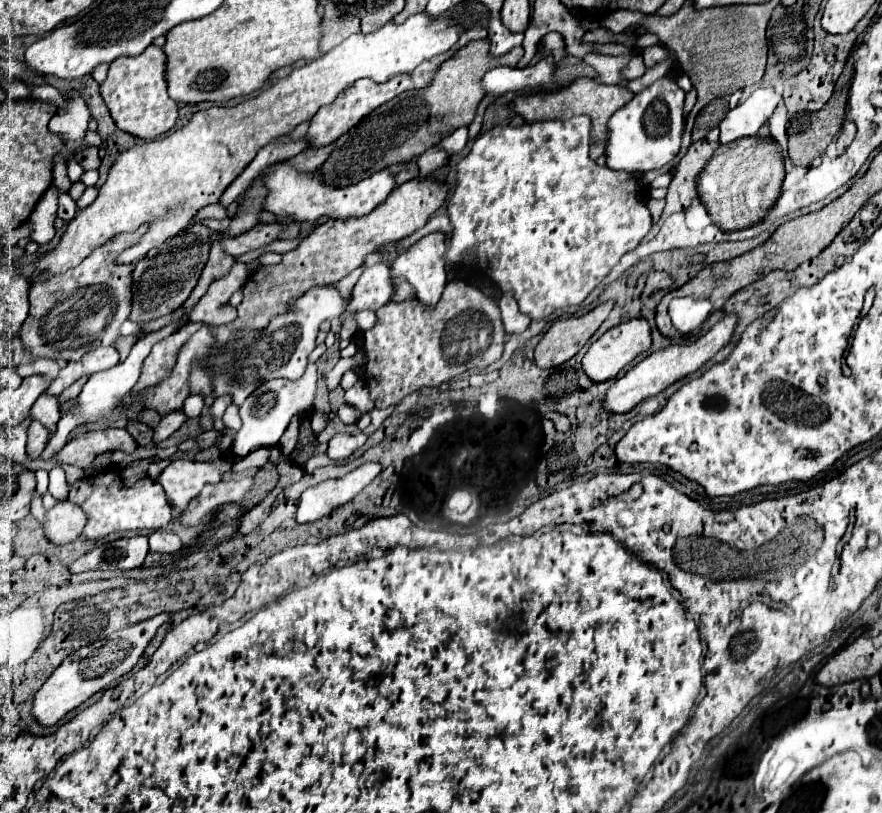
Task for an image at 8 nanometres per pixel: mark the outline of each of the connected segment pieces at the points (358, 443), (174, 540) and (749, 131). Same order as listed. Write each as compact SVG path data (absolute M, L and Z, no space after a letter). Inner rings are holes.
M336 433L328 441L328 457L332 459L348 459L358 447L362 447L366 441L364 433L350 435L350 433Z
M156 531L150 535L150 551L174 553L182 547L180 537L172 531Z
M770 87L756 89L744 103L728 111L720 123L720 143L732 143L742 137L756 135L756 131L770 119L780 95Z

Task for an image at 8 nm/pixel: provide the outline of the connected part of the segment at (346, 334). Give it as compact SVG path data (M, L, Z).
M350 313L350 315L344 319L344 323L342 323L340 339L350 339L356 331L358 331L358 327L356 327L356 319L354 319L354 313Z

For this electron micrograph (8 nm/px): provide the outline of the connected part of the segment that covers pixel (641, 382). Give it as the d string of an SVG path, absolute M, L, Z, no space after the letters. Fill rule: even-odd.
M726 315L724 319L720 319L706 335L702 335L700 339L692 341L692 343L684 343L684 345L670 345L662 351L650 353L648 357L644 357L638 365L634 365L630 371L626 371L602 397L602 407L610 413L628 413L632 411L640 401L658 395L660 391L664 391L666 387L670 387L672 383L684 379L686 375L698 371L706 361L710 361L720 349L724 349L732 335L734 329L738 325L738 315Z

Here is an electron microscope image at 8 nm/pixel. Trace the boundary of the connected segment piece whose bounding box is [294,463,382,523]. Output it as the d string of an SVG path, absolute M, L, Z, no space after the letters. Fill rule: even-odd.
M364 463L340 479L328 479L306 489L294 519L298 523L312 523L330 515L338 505L356 497L380 473L380 469L380 463Z

